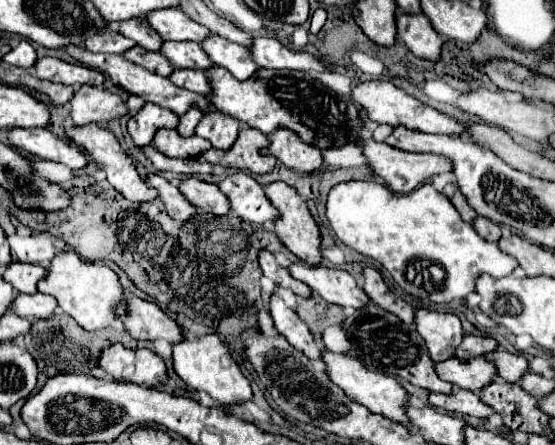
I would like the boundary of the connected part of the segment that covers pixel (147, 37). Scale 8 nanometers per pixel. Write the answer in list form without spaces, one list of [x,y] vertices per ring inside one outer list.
[[[139,19],[121,21],[119,23],[119,33],[137,41],[147,51],[159,51],[161,45],[163,45],[161,37],[157,37],[157,31],[153,27],[149,27],[145,21],[139,21]]]

